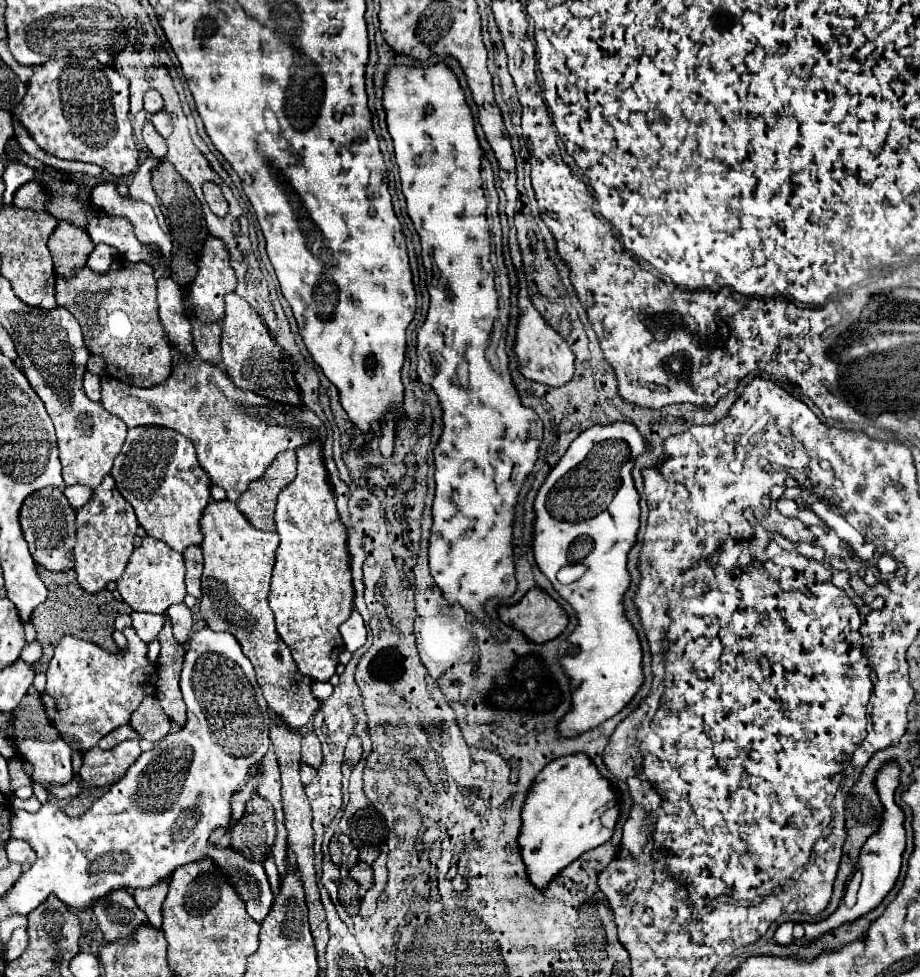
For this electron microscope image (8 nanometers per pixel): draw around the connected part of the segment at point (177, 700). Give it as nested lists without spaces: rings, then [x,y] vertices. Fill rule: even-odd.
[[[167,619],[167,627],[159,633],[161,653],[159,653],[159,693],[157,699],[171,721],[179,727],[185,725],[185,703],[179,689],[179,675],[183,665],[185,649],[171,635],[171,621]]]

